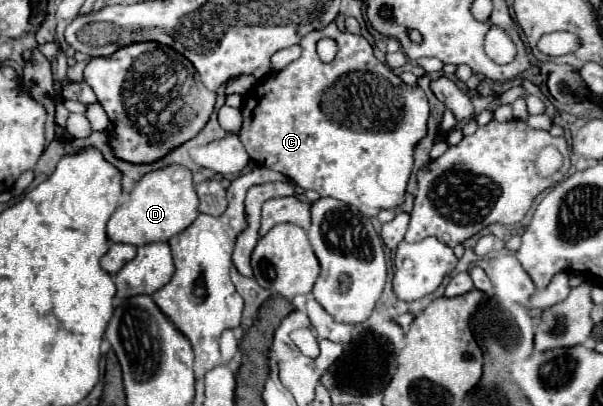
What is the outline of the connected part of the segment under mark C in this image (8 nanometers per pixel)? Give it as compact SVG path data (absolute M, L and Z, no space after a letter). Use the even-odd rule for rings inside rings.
M329 23L321 31L307 33L301 39L301 47L303 47L303 55L297 61L289 63L283 71L279 71L277 77L267 77L267 79L257 81L257 85L243 99L243 125L241 125L241 131L239 131L239 139L245 145L249 157L257 165L261 165L261 167L267 167L267 169L283 173L285 177L291 177L303 189L315 189L321 197L329 195L329 197L341 199L341 201L357 207L367 217L373 217L381 209L397 209L397 207L401 207L403 201L405 201L405 187L407 187L407 181L409 181L409 175L411 175L411 169L413 169L413 151L415 151L415 145L427 135L429 103L427 103L427 97L425 97L423 89L405 85L391 71L389 65L381 63L373 55L373 49L371 49L371 45L367 43L367 39L363 35L353 35L353 33L347 33L347 31L339 31L335 23ZM323 37L329 37L329 39L333 39L337 43L337 55L335 55L335 59L331 63L323 63L319 59L319 55L317 55L317 41L323 39Z

